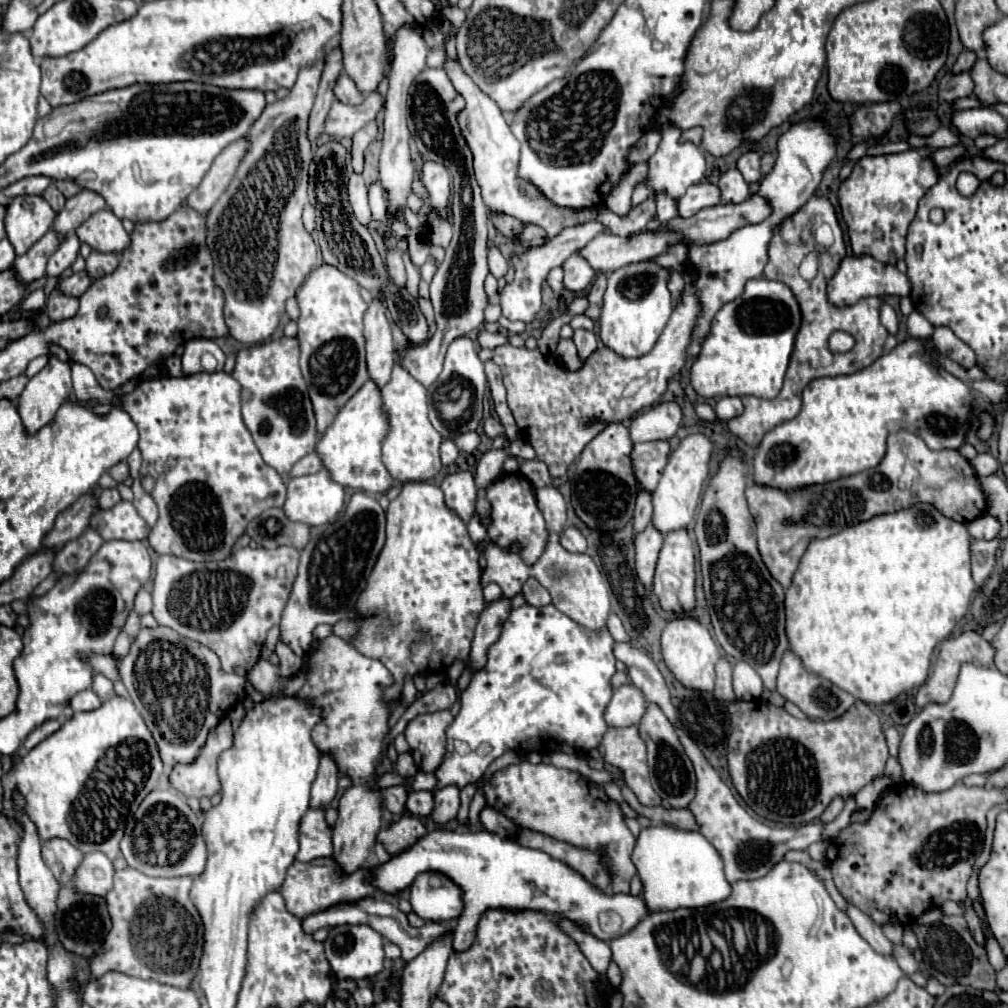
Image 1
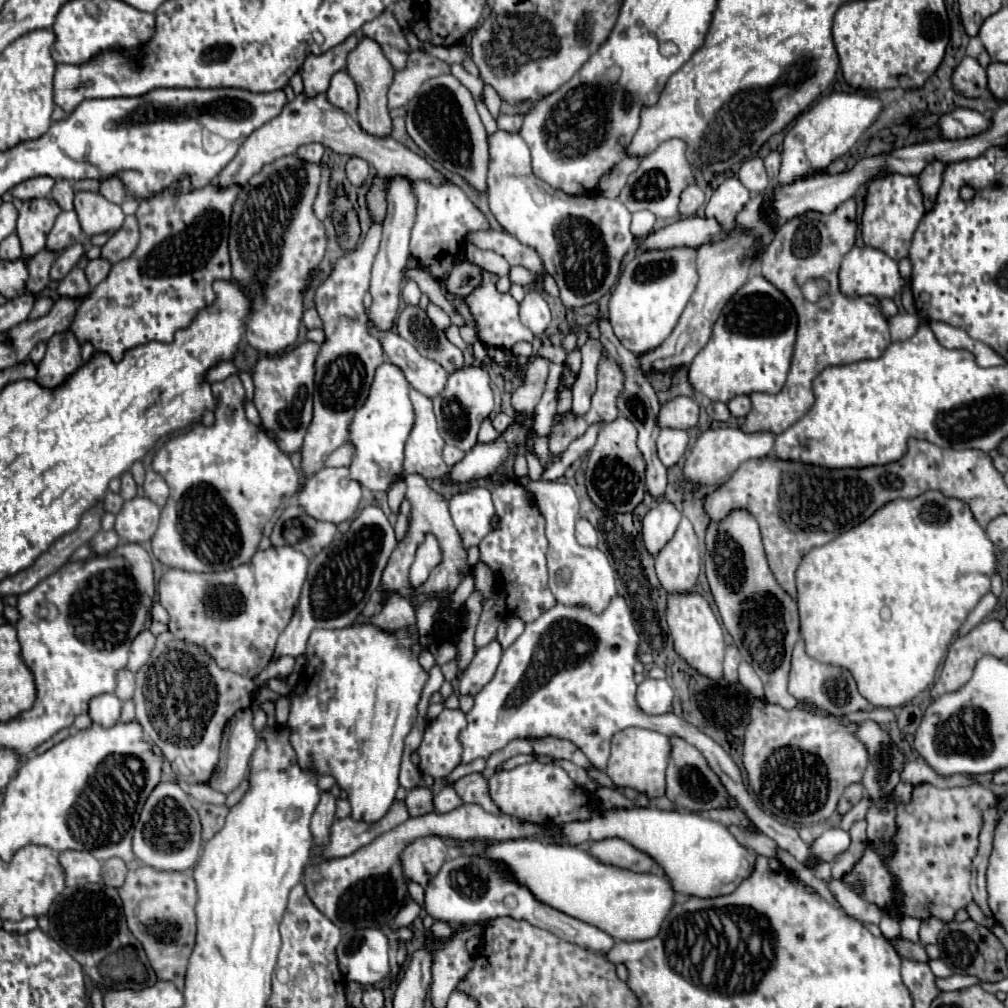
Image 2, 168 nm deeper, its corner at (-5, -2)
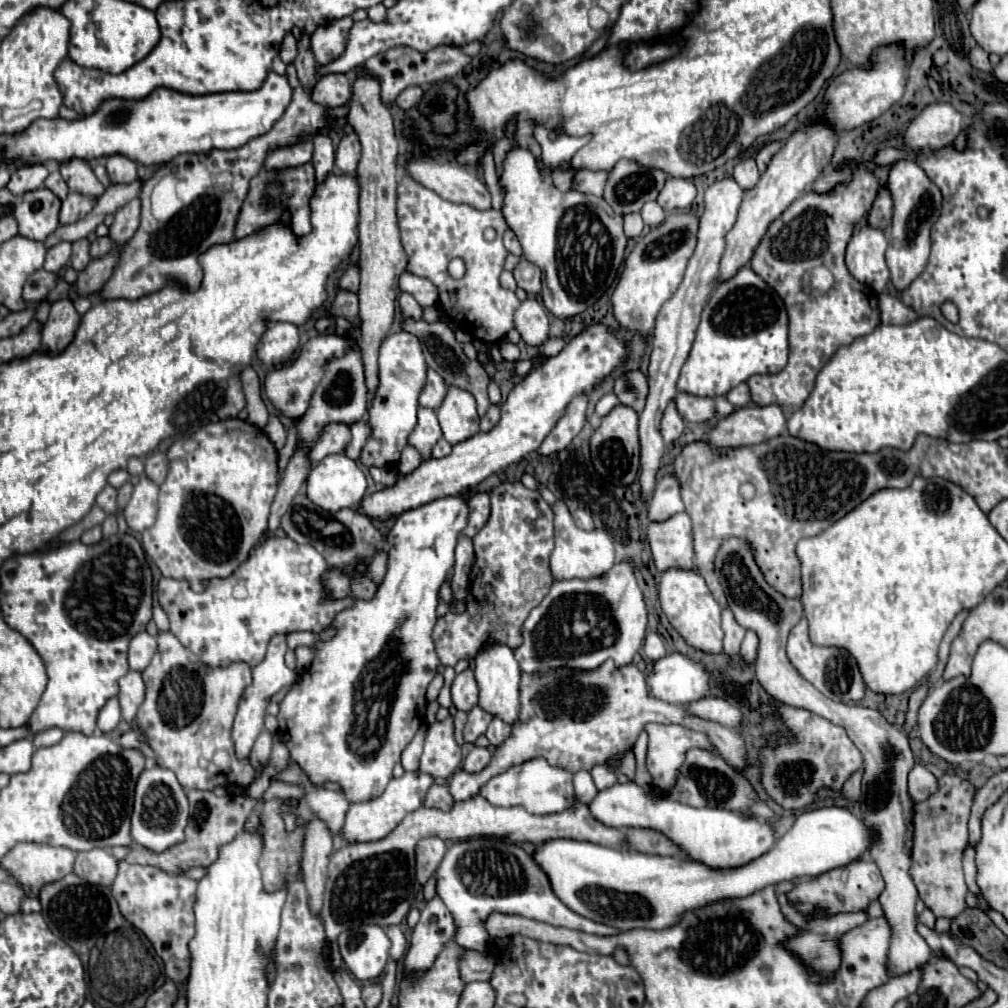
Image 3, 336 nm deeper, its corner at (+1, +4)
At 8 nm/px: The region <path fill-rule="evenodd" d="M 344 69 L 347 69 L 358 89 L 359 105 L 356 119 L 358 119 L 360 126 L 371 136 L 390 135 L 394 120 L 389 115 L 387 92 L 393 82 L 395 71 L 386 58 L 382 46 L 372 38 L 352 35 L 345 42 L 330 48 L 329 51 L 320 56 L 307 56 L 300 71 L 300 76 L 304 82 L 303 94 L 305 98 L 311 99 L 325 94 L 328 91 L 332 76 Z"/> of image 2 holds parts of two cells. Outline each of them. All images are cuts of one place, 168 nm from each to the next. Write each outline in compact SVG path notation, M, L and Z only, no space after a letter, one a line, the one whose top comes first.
M352 35L320 56L306 57L300 71L305 98L311 99L328 91L332 76L347 69L347 56L357 46L359 39L360 36Z
M360 36L357 46L347 56L347 71L358 89L359 105L356 119L360 126L371 136L390 135L394 120L389 115L387 92L393 82L395 71L382 46L372 38Z

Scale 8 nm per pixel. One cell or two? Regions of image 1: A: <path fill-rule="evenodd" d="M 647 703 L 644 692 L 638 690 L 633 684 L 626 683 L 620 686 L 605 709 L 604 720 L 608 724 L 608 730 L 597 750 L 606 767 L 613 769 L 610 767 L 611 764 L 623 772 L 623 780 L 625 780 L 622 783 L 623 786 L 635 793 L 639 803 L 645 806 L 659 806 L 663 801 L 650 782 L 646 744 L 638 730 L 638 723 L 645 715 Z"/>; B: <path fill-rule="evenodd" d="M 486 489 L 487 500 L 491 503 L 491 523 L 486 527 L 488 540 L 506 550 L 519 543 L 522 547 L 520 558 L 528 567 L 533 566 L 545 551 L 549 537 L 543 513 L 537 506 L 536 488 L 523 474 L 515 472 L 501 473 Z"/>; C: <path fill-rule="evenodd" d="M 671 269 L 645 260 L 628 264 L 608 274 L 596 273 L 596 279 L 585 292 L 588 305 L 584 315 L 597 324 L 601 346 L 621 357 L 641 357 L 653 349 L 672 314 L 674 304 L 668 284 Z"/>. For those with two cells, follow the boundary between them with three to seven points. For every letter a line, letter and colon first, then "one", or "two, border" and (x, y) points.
A: two, border (637, 725), (622, 726), (608, 727)
B: one
C: two, border (607, 274), (603, 299), (597, 323)

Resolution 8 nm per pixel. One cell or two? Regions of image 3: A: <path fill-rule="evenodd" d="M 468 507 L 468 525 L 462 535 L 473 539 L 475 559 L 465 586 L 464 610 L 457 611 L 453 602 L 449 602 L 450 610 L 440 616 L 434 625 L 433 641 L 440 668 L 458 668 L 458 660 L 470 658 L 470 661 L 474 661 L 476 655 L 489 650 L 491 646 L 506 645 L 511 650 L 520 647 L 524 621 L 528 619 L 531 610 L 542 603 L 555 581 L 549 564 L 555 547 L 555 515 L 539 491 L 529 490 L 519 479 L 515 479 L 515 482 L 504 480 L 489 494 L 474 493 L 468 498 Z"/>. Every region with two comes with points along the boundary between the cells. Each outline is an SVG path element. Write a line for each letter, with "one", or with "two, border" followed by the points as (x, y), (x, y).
A: two, border (489, 494), (490, 513), (485, 523), (473, 536), (473, 539)

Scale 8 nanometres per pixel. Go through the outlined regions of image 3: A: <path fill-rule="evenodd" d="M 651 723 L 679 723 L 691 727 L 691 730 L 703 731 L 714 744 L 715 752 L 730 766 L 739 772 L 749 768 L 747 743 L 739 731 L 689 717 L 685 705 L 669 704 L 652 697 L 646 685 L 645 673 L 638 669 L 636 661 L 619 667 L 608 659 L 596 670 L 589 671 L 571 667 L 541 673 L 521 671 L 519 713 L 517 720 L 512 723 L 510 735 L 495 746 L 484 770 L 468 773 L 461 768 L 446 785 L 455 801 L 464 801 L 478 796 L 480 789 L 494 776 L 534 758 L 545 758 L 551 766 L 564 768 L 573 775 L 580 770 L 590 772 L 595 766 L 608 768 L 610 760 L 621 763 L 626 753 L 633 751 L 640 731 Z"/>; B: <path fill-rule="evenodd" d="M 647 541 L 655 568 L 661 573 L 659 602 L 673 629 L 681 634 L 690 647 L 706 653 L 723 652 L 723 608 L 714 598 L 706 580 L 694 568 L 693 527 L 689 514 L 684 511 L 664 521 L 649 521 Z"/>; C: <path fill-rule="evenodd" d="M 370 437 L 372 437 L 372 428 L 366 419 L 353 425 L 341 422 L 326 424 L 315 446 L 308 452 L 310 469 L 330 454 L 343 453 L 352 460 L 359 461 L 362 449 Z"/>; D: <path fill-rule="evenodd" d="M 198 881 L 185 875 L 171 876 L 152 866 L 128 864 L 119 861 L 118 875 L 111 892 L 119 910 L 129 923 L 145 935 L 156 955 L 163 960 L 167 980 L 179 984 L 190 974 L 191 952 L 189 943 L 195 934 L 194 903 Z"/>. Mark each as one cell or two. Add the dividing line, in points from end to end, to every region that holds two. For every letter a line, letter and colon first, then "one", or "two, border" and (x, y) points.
A: one
B: two, border (693, 568), (673, 566), (668, 567), (661, 573)
C: two, border (351, 425), (350, 440), (346, 449), (342, 452)
D: one

